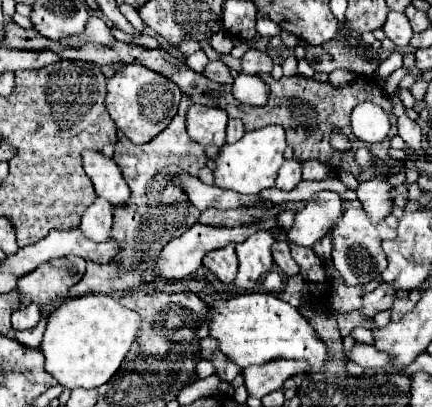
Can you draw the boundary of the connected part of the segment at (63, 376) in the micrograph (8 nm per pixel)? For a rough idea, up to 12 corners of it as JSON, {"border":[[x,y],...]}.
{"border":[[111,295],[47,319],[45,369],[67,389],[117,373],[141,315]]}

